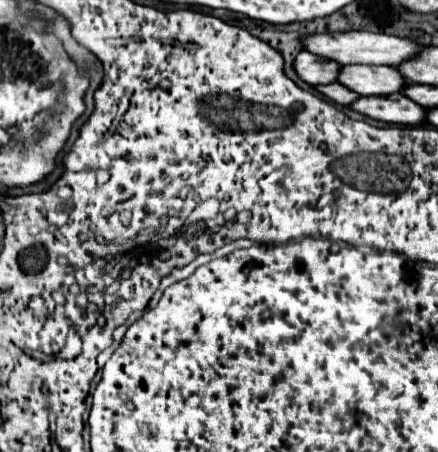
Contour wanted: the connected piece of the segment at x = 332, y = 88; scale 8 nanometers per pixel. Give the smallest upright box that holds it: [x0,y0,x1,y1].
[315,82,359,106]

